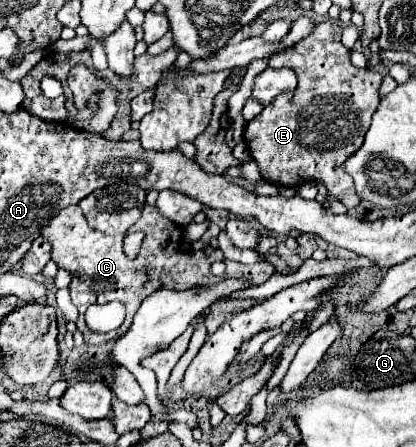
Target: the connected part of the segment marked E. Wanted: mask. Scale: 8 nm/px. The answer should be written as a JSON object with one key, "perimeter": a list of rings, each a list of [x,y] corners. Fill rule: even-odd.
{"perimeter":[[[333,21],[317,23],[305,39],[269,59],[271,67],[291,67],[299,77],[299,85],[295,91],[282,93],[267,107],[263,107],[263,111],[247,123],[243,139],[247,143],[249,155],[257,161],[261,177],[265,181],[285,187],[297,187],[315,179],[327,187],[331,197],[339,199],[345,207],[351,209],[359,205],[359,197],[353,189],[353,179],[343,169],[343,163],[363,143],[363,137],[371,123],[371,115],[381,99],[377,87],[383,75],[371,67],[357,69],[349,63],[349,49],[345,49],[341,43],[341,31],[343,29]]]}

